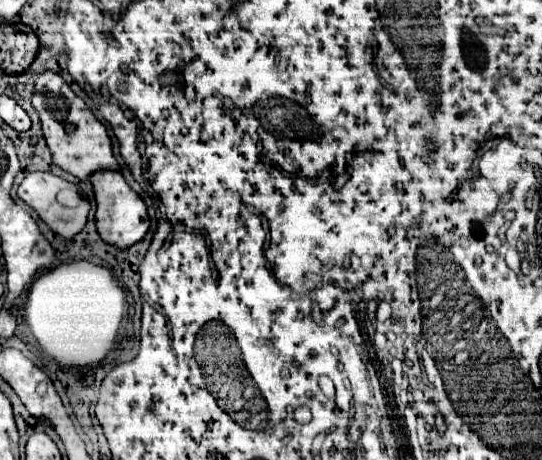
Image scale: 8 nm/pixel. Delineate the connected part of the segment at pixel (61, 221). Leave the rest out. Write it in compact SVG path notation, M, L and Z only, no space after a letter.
M32 172L28 174L22 184L18 186L18 196L38 212L38 216L60 236L64 238L72 238L76 236L84 224L86 224L86 216L90 210L90 204L80 196L78 188L50 172Z

